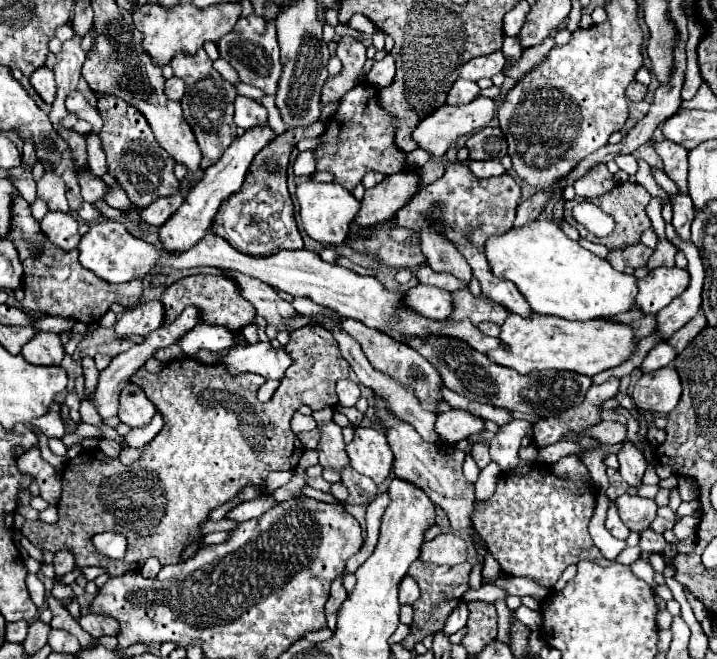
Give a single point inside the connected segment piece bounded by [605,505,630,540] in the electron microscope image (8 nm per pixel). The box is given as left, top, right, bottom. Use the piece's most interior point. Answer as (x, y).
(613, 523)

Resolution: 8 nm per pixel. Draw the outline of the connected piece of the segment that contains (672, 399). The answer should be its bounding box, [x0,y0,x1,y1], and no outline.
[632,367,682,413]

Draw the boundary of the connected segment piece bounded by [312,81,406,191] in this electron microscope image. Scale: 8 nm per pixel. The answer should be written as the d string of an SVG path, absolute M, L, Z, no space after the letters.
M368 81L358 83L342 97L340 107L320 137L322 143L312 149L316 171L332 173L334 183L348 191L352 191L368 171L378 171L382 175L400 173L406 167L406 153L396 147L396 127L396 119L378 103L378 89Z

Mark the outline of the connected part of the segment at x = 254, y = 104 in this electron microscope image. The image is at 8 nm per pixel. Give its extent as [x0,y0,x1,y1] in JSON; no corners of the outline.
[234,95,266,129]

